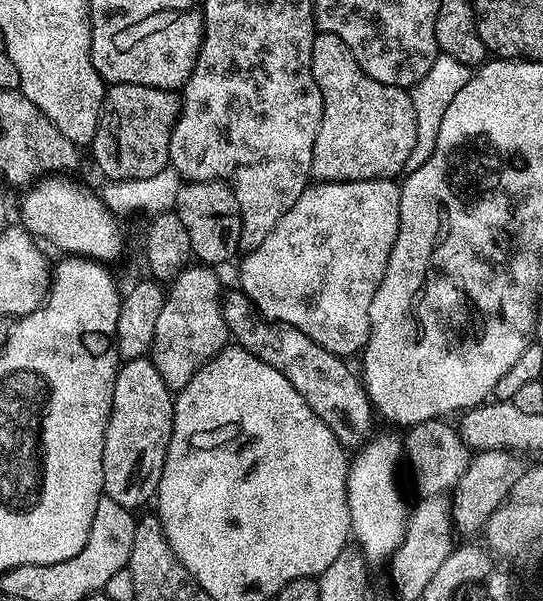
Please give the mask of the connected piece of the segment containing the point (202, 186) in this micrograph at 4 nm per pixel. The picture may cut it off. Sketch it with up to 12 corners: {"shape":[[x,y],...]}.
{"shape":[[184,183],[174,209],[200,265],[240,251],[230,184]]}

